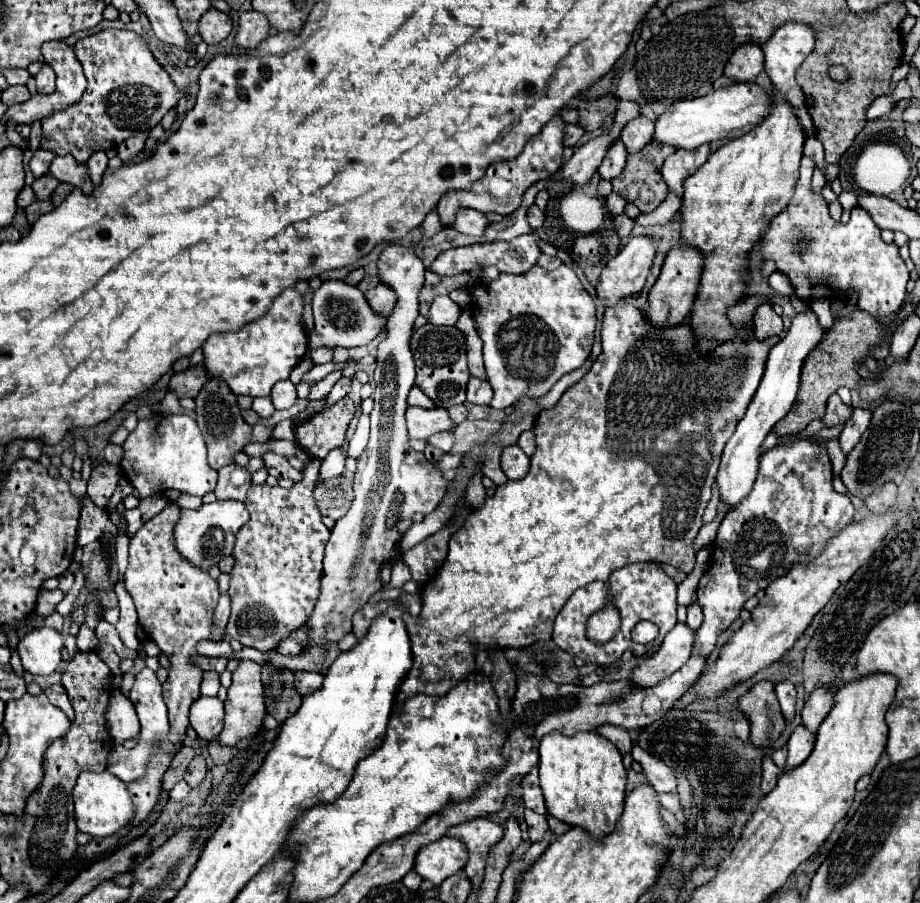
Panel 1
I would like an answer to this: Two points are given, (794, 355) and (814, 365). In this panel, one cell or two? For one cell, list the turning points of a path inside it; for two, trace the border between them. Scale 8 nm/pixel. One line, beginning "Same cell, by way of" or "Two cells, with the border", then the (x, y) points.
Two cells, with the border (772, 431), (775, 424), (780, 422), (791, 411), (799, 391), (800, 375), (804, 361), (824, 338), (824, 332)

